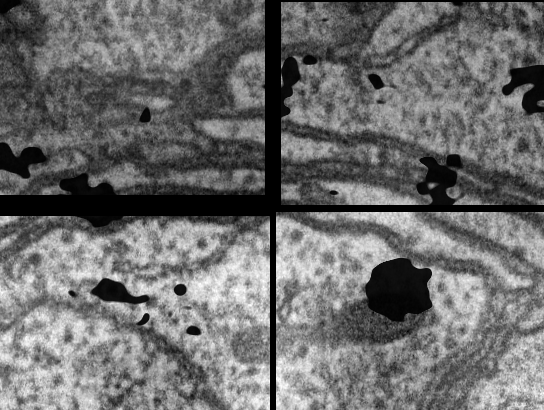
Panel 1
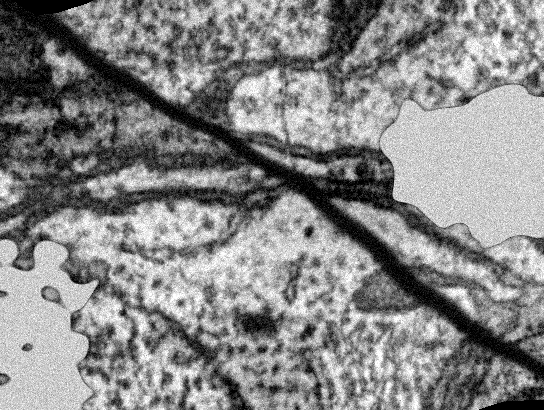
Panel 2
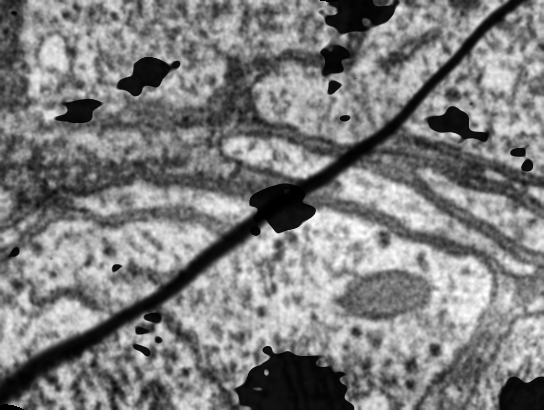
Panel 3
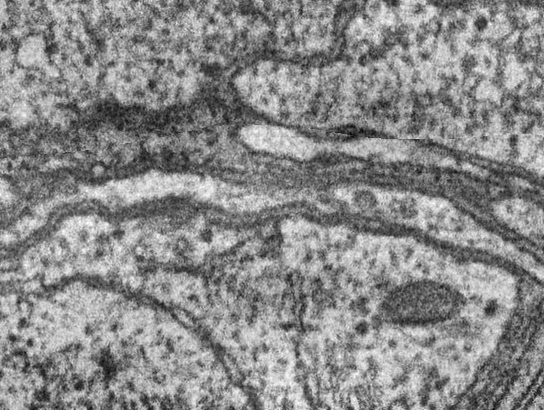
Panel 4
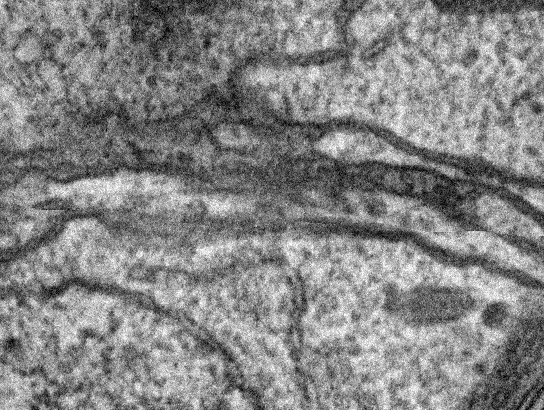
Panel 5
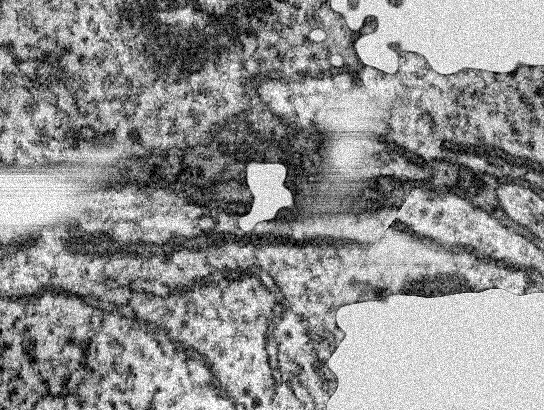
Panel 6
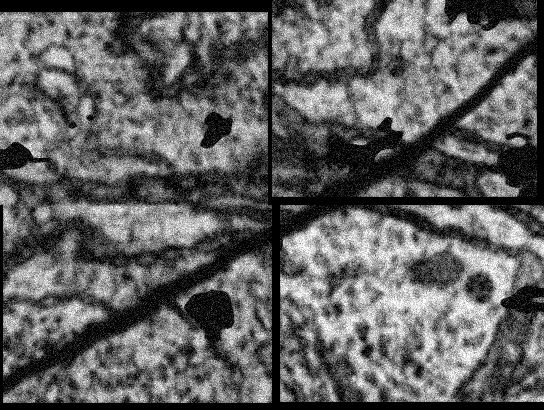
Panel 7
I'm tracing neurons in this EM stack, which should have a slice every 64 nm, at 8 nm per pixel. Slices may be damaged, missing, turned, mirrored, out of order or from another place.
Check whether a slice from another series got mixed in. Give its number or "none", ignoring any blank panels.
none

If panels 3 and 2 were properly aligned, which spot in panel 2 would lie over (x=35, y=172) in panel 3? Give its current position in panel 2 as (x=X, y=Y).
(x=34, y=158)

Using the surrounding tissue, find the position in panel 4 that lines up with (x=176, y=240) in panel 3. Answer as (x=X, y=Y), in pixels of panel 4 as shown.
(x=181, y=225)

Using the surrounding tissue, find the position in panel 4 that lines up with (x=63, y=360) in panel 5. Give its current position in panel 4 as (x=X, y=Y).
(x=63, y=357)

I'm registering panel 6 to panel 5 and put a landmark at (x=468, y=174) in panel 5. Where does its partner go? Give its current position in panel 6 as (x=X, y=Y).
(x=490, y=165)

